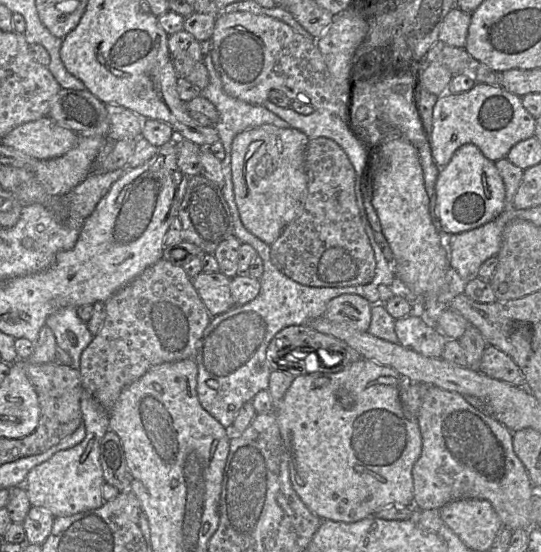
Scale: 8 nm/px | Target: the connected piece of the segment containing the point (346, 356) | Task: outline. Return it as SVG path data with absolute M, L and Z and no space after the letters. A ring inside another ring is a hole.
M309 325L288 326L280 330L271 340L266 351L266 359L272 371L284 371L287 365L305 360L304 354L315 352L318 355L318 364L322 373L337 373L362 357L344 341L331 335L314 330ZM303 356L303 357L301 357Z

